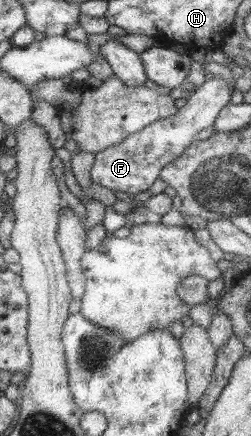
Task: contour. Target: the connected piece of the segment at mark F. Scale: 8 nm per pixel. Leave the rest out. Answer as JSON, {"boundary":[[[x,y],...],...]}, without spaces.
{"boundary":[[[214,75],[208,76],[202,86],[190,93],[188,102],[179,109],[179,113],[156,121],[144,127],[142,131],[128,136],[122,143],[95,155],[91,168],[91,179],[94,184],[98,183],[114,193],[118,190],[129,195],[146,193],[146,190],[161,178],[163,168],[173,164],[194,143],[194,134],[215,126],[220,112],[231,102],[233,91],[229,82]]]}

